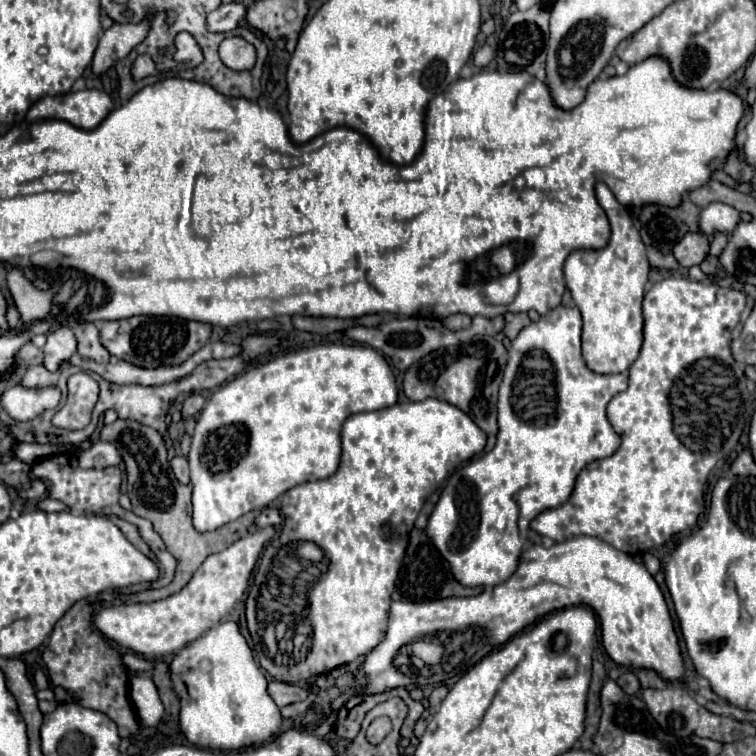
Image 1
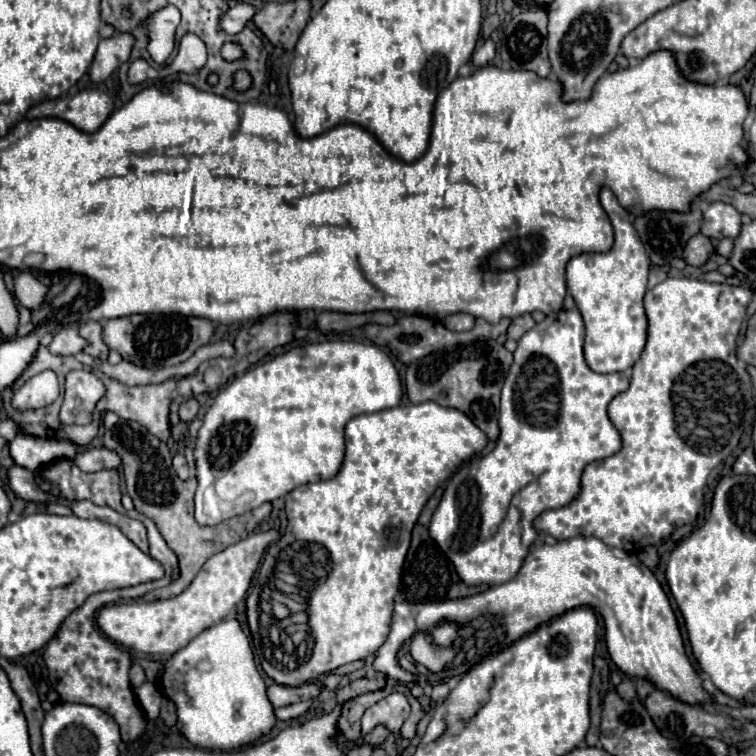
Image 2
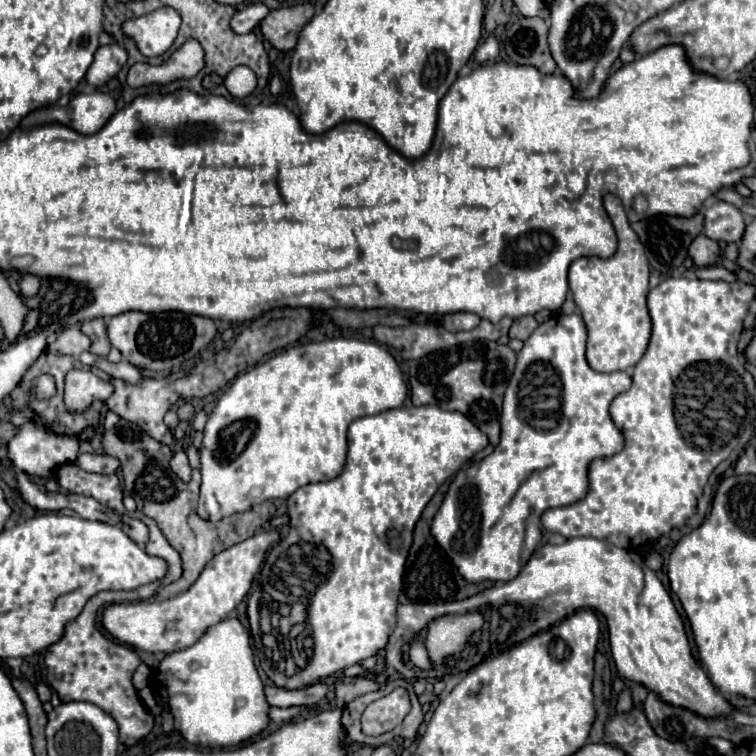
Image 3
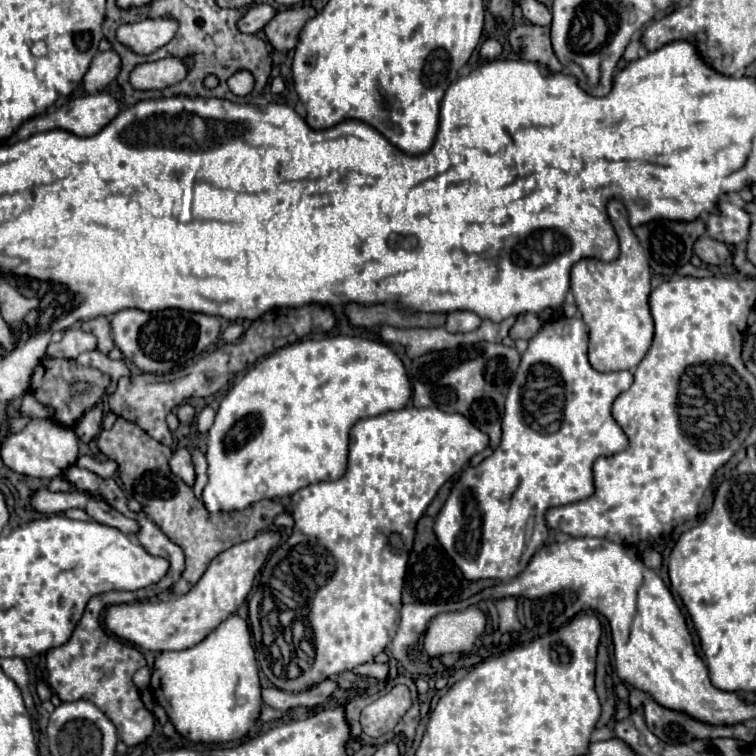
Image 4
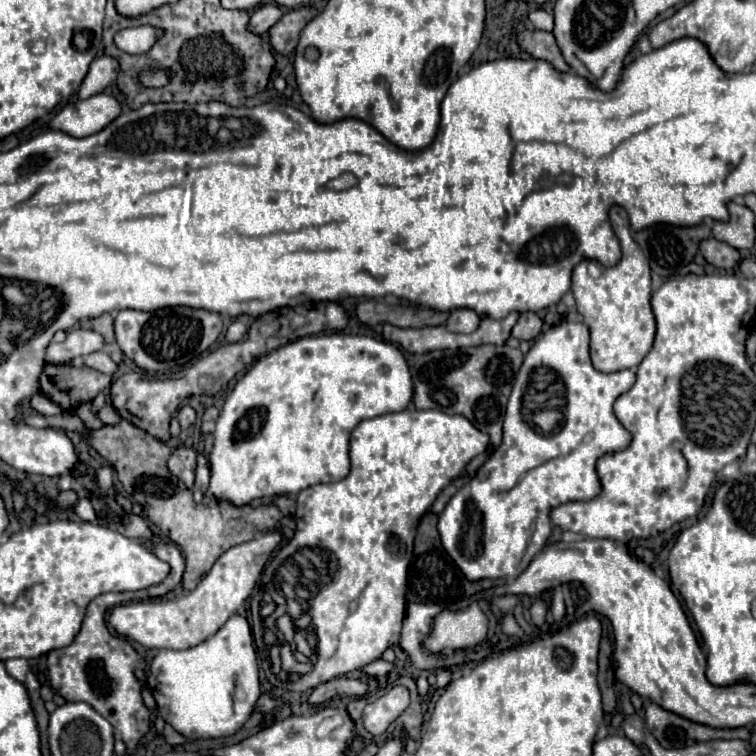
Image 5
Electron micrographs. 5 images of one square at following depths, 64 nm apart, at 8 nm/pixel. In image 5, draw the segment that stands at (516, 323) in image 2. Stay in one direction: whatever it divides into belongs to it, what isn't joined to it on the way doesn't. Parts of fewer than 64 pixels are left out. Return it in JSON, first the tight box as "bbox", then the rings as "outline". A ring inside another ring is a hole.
{"bbox":[512,312,542,340],"outline":[[[522,312],[516,326],[512,328],[512,336],[518,340],[534,340],[542,332],[542,320],[536,312]]]}

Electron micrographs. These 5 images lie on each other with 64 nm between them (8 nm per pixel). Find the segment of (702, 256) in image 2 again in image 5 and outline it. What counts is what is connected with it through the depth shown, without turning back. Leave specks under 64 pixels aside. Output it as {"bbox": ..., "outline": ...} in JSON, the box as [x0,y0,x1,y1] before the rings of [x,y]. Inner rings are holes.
{"bbox":[700,238,740,268],"outline":[[[706,238],[700,242],[700,254],[704,256],[704,260],[712,266],[718,268],[734,268],[740,262],[740,252],[724,242],[718,242],[716,238]]]}

